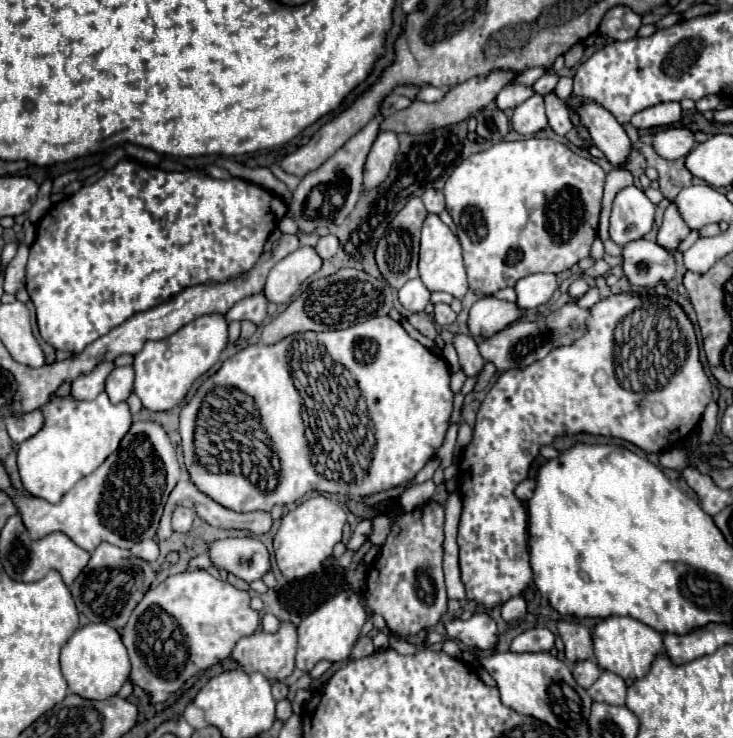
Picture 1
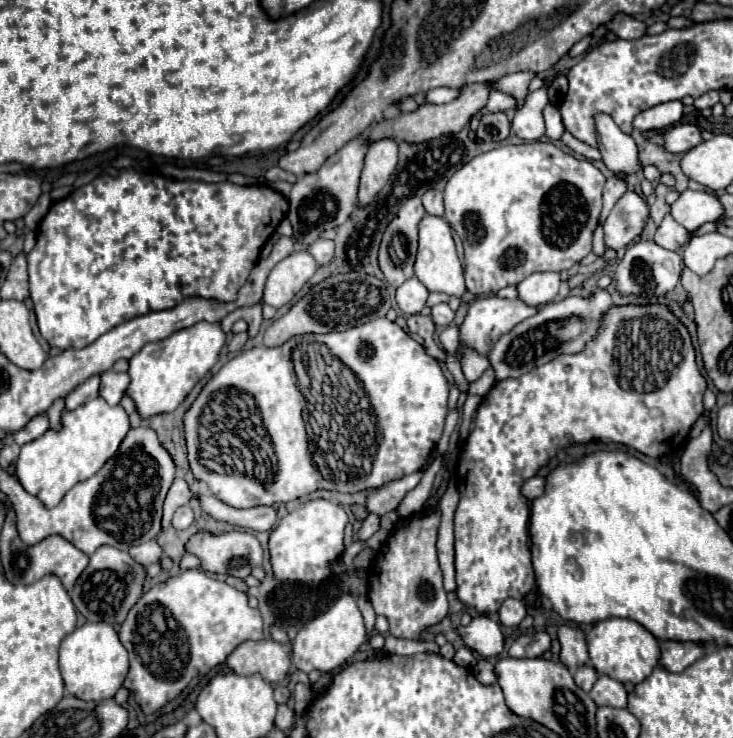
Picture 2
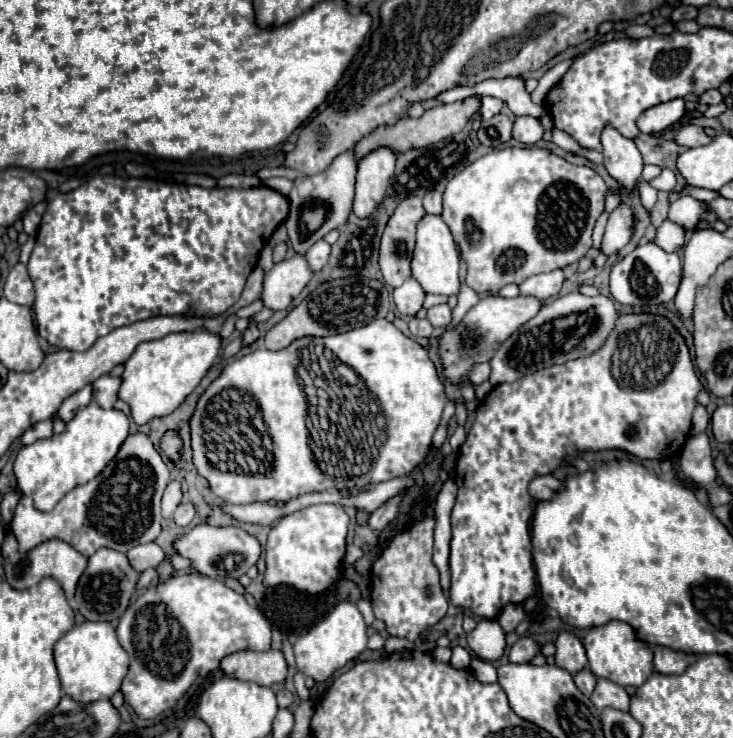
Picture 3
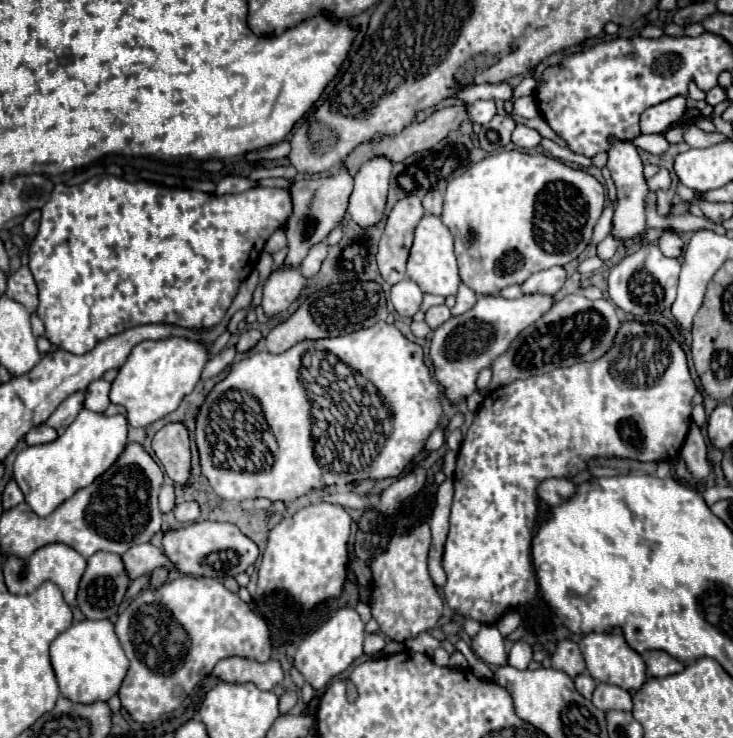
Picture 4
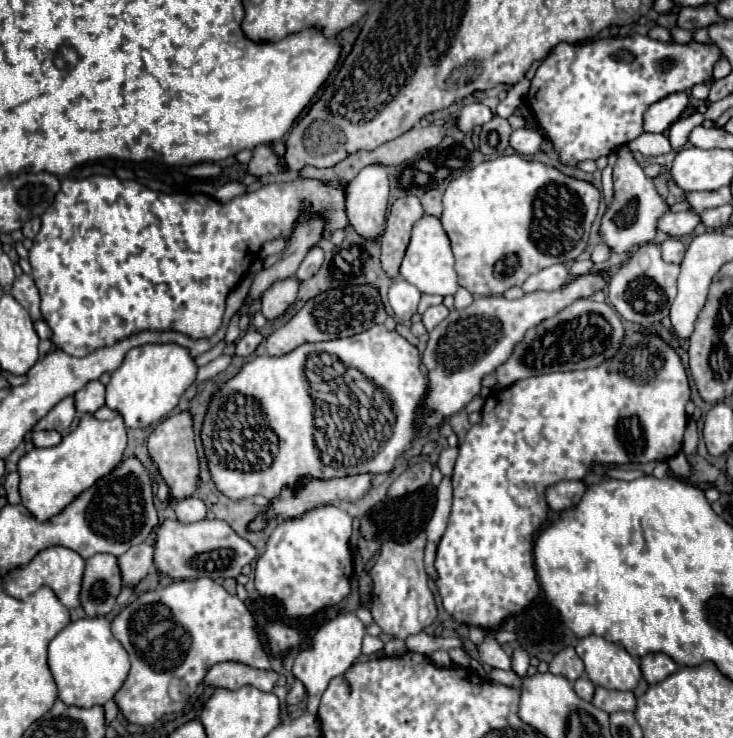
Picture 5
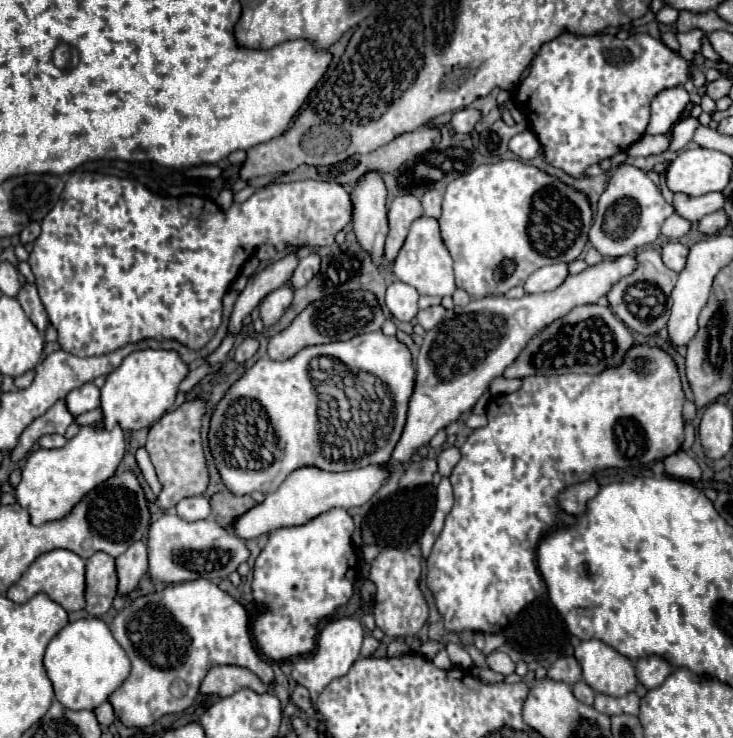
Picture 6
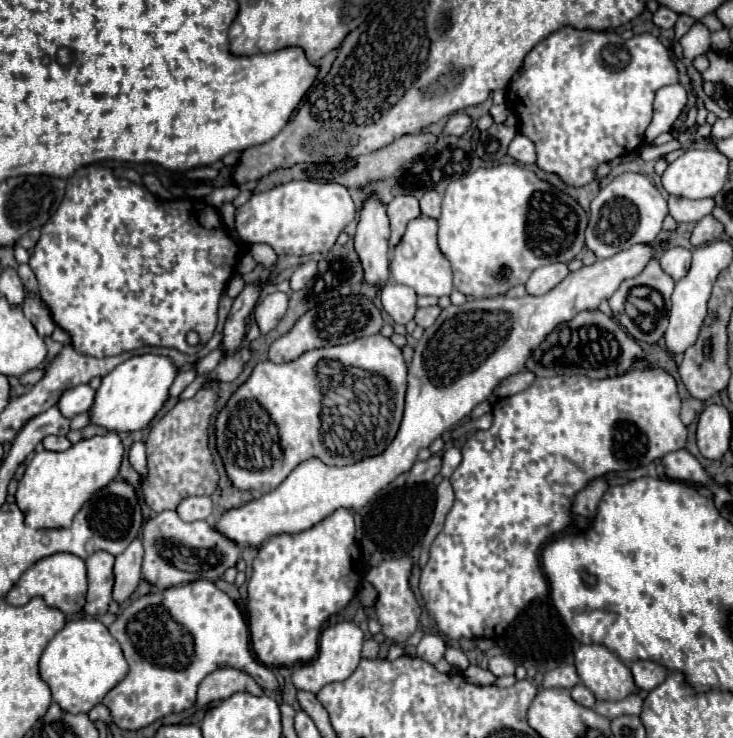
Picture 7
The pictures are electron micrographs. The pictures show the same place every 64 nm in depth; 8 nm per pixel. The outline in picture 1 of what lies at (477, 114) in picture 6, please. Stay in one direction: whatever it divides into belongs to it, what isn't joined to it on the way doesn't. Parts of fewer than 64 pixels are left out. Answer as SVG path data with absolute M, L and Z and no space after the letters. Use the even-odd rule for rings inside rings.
M508 84L496 98L496 106L500 110L508 110L508 108L516 108L518 104L522 104L524 100L528 100L530 96L534 96L536 90L532 86L526 86L526 84Z

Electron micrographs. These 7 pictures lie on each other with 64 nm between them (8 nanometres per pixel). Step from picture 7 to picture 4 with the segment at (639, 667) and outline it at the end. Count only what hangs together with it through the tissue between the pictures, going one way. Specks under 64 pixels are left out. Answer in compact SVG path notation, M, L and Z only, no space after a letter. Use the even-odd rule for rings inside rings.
M664 650L646 652L646 664L652 676L668 676L668 674L678 674L684 670L684 664Z

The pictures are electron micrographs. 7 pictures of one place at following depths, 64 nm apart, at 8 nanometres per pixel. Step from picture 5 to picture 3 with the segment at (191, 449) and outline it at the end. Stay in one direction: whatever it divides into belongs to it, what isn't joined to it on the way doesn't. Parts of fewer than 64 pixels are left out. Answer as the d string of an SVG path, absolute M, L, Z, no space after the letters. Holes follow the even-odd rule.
M166 432L162 438L162 450L166 454L168 460L178 460L180 458L180 450L182 450L182 442L178 438L176 432Z

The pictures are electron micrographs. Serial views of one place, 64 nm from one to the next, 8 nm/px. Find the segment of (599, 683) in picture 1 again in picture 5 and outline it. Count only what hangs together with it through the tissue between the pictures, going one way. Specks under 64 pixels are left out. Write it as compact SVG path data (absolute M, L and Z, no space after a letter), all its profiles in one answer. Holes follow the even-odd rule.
M602 686L596 688L592 704L608 714L618 712L618 710L628 710L634 712L636 708L636 696L632 692L620 692L620 690L606 690Z

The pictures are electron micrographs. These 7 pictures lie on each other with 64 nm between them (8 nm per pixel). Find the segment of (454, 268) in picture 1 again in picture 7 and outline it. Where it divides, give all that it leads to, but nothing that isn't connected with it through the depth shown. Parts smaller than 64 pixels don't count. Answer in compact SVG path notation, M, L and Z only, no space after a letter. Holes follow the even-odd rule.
M418 216L412 220L406 228L406 234L402 236L402 242L396 246L392 262L390 262L390 272L392 280L398 284L412 286L418 296L448 296L452 292L452 268L448 258L440 252L438 242L438 222L428 218L428 216Z

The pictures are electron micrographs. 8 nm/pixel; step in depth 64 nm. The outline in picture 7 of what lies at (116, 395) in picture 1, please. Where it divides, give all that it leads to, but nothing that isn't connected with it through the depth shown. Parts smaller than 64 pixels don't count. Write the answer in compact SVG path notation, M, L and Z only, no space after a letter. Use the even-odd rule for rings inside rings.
M80 384L80 386L74 386L62 394L58 408L64 416L74 418L76 414L88 412L92 408L94 396L96 396L96 390L92 390L88 384Z

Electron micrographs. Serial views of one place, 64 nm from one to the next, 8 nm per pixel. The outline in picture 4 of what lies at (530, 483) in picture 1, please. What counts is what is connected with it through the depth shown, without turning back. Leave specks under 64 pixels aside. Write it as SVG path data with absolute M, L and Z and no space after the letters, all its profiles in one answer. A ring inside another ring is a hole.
M546 478L538 484L538 496L544 504L556 506L574 494L574 484L566 478Z

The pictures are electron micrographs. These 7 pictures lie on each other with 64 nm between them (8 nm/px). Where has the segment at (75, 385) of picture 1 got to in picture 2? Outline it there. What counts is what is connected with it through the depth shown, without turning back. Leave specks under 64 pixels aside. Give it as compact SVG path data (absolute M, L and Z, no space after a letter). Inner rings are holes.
M100 374L96 376L90 376L84 384L76 386L68 396L66 396L66 408L68 410L74 410L78 408L80 404L88 402L88 400L94 400L100 392Z

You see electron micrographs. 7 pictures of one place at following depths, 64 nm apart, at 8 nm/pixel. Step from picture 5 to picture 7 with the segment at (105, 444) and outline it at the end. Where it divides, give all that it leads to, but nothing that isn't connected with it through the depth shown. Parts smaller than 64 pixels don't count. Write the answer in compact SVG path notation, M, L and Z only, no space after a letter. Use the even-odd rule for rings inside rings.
M118 432L106 436L82 438L64 452L42 450L28 462L22 480L18 482L16 504L32 528L66 528L72 524L74 514L90 500L90 496L110 484L118 476L124 456L124 446Z

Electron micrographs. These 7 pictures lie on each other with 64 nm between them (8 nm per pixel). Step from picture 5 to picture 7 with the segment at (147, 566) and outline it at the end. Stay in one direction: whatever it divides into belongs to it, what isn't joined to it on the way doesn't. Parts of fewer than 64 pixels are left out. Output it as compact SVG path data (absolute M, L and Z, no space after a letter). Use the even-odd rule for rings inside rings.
M134 540L120 556L116 556L116 564L114 564L116 584L114 584L112 598L118 604L124 604L130 598L130 594L138 588L138 582L142 578L142 572L140 572L142 556L144 556L144 548L140 540Z

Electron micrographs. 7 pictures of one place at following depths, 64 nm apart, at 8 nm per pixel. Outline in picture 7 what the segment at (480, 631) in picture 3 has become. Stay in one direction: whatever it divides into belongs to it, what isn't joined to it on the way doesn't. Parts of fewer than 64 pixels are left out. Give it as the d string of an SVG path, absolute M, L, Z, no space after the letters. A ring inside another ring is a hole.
M498 654L498 656L492 656L488 660L488 670L496 676L512 676L514 670L516 670L516 664L508 656Z

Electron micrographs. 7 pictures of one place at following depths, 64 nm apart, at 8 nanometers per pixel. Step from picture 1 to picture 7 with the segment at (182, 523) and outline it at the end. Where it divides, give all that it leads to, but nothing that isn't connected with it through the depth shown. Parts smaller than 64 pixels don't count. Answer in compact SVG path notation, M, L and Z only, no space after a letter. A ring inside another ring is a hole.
M192 496L192 498L184 498L178 508L176 508L178 516L186 522L194 522L194 520L208 520L212 514L212 500L208 496Z

